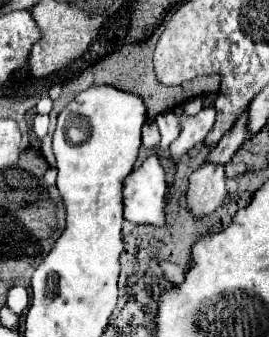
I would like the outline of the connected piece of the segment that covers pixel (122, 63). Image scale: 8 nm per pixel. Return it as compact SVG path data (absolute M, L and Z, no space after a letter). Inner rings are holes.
M159 27L145 43L141 45L131 45L131 47L121 47L119 51L107 55L103 61L99 61L97 65L93 65L91 69L83 71L77 79L69 81L63 85L63 93L59 99L53 101L53 109L49 113L51 117L51 125L49 125L49 133L47 137L43 137L43 153L53 153L51 151L51 137L53 137L53 131L55 131L55 121L57 121L57 115L61 113L61 109L65 109L65 105L69 101L75 99L77 93L89 89L89 87L97 87L97 85L111 85L111 87L117 87L121 91L127 91L127 93L133 93L133 95L139 95L147 107L147 119L155 119L159 113L165 113L177 105L181 105L183 101L195 97L195 95L203 95L203 93L215 93L219 89L219 77L217 75L209 75L209 77L197 77L185 85L179 85L179 87L165 87L161 85L157 79L155 79L155 73L153 73L153 49L155 49L155 43L161 35L163 27Z

